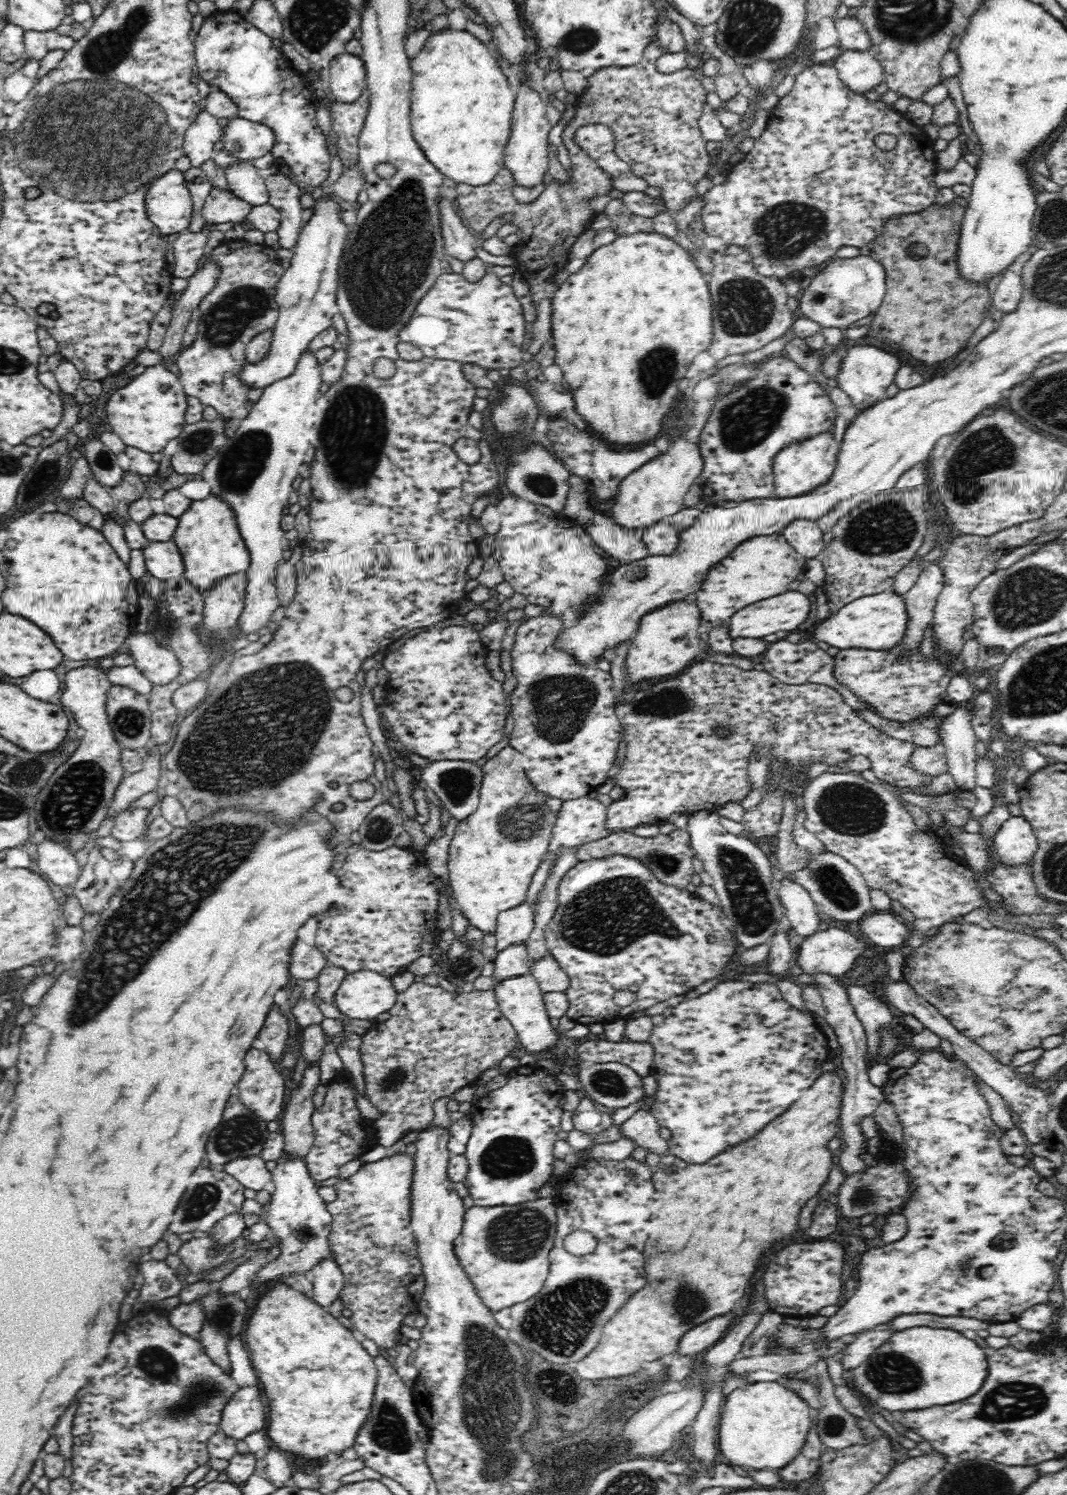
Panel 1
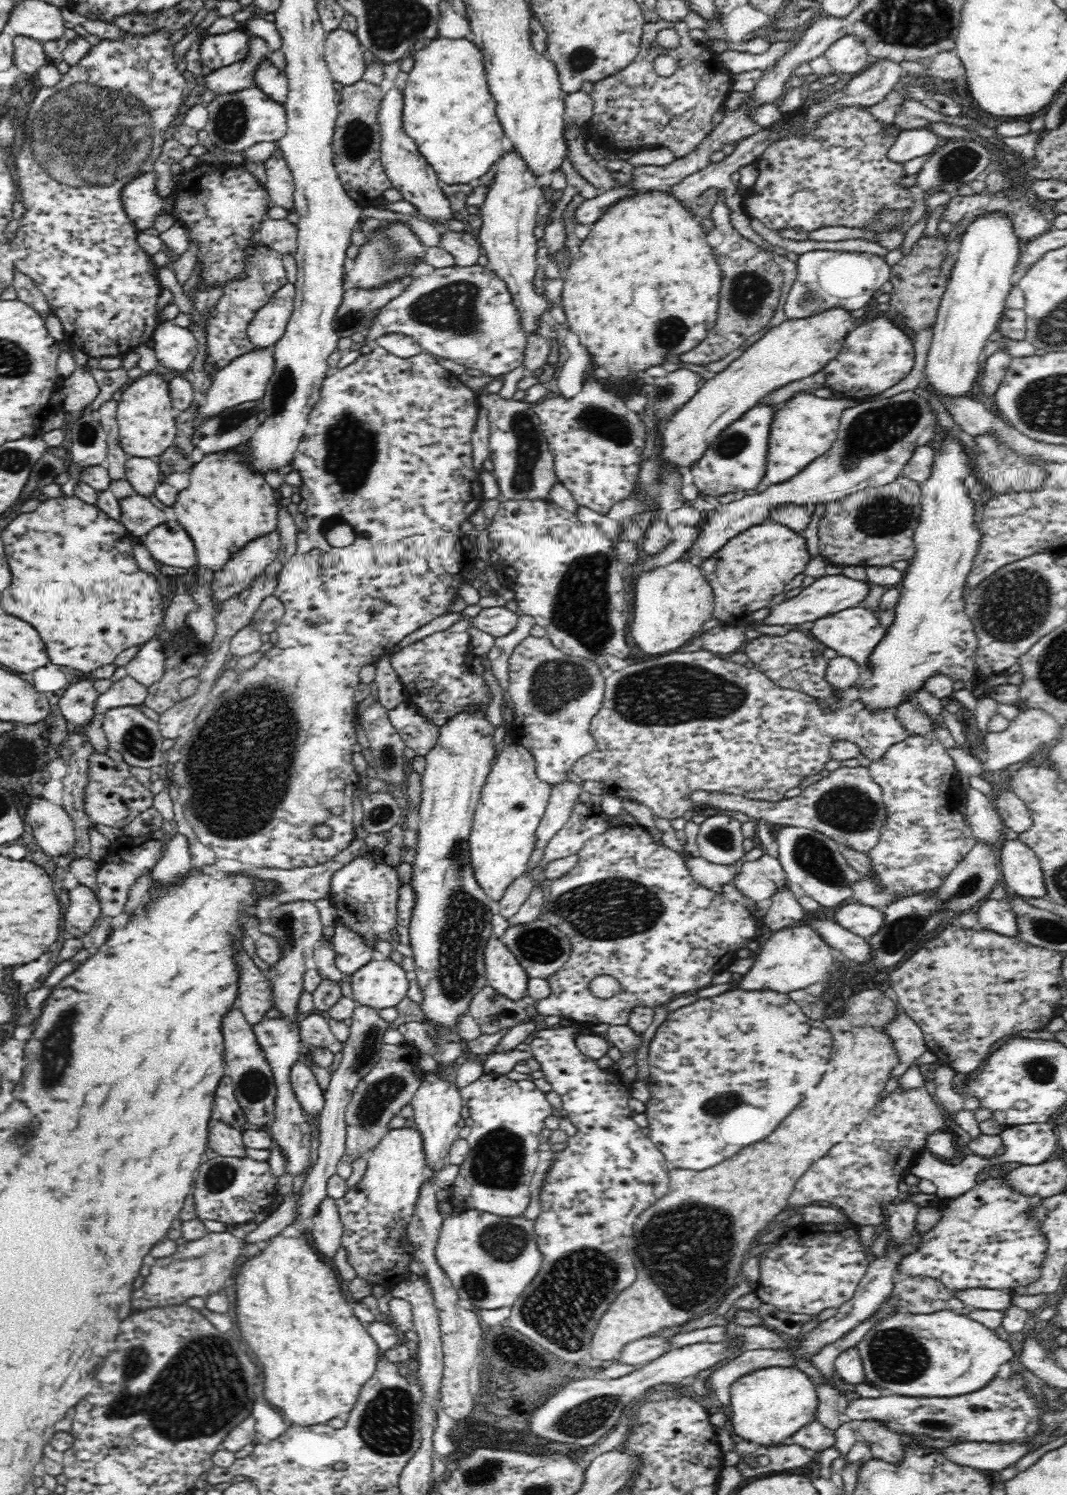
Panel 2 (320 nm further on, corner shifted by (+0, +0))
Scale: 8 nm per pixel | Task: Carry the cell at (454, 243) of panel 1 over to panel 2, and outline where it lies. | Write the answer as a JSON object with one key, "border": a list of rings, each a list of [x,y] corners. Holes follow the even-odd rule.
{"border":[[[392,84],[390,88],[384,90],[380,106],[378,106],[378,114],[376,114],[381,134],[381,161],[392,186],[402,193],[404,201],[412,203],[424,220],[434,222],[434,226],[443,231],[445,229],[441,222],[452,219],[453,211],[446,195],[442,194],[442,189],[438,186],[439,178],[436,171],[421,155],[417,144],[404,132],[403,108],[403,90]]]}

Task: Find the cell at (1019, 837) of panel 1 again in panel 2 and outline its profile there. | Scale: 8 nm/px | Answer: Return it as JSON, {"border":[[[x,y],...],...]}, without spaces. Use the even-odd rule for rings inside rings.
{"border":[[[1020,839],[1004,840],[998,850],[1002,880],[1015,894],[1026,898],[1044,898],[1047,888],[1036,853]]]}

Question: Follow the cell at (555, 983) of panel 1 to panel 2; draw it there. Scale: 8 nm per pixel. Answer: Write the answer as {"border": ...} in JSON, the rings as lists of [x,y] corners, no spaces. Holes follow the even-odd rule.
{"border":[[[543,916],[528,924],[510,924],[500,939],[515,955],[518,963],[524,967],[529,978],[547,979],[566,963],[572,954],[569,936]]]}

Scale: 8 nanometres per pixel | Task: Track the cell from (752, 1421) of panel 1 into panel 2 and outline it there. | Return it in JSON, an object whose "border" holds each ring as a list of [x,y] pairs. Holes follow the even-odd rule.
{"border":[[[768,1366],[744,1374],[730,1384],[732,1428],[734,1434],[758,1444],[782,1442],[802,1426],[806,1426],[818,1406],[815,1382],[795,1366]]]}

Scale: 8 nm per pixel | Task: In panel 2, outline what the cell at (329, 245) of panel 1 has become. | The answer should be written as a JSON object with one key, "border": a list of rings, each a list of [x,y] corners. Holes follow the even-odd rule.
{"border":[[[248,351],[232,359],[225,367],[215,369],[212,384],[204,394],[204,404],[200,405],[195,414],[195,427],[200,426],[206,419],[217,417],[223,410],[250,401],[260,401],[264,396],[266,384],[274,372],[274,357],[268,351],[253,354]]]}

